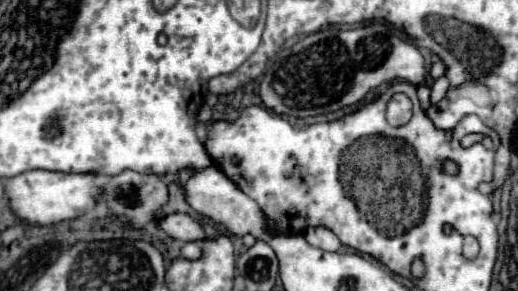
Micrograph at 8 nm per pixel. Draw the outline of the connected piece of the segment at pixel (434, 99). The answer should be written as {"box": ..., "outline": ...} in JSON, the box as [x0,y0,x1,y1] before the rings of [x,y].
{"box":[431,77,449,105],"outline":[[[439,77],[439,79],[431,85],[431,103],[433,103],[433,105],[439,103],[439,101],[445,97],[447,89],[449,89],[449,81],[447,81],[445,77]]]}

